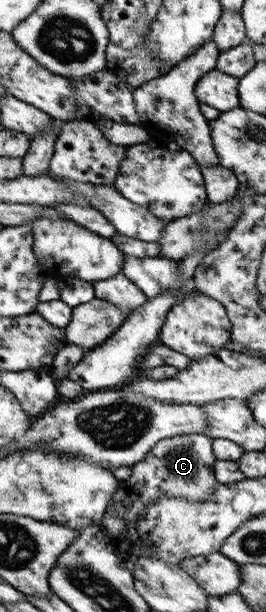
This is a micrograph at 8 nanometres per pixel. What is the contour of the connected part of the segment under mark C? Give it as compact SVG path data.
M203 433L183 434L160 439L144 455L144 458L130 466L131 474L125 481L118 481L115 494L110 502L110 510L117 513L117 519L127 527L136 524L145 517L147 503L153 503L161 495L181 497L193 503L207 501L217 480L213 477L212 463L217 460L212 456L211 438Z

